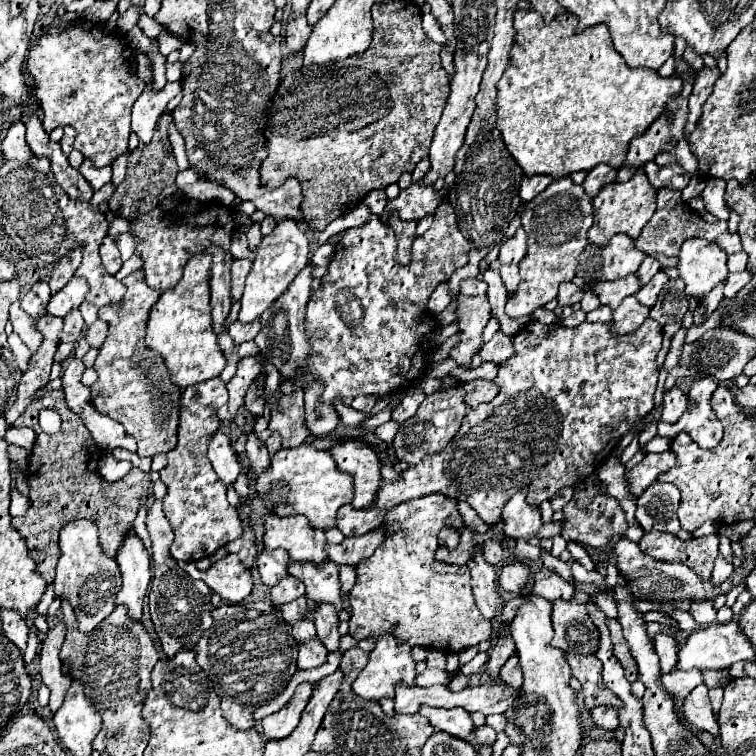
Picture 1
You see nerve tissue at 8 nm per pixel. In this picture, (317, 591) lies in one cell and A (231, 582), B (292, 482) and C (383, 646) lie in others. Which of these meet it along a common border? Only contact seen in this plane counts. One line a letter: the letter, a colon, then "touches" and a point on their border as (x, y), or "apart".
A: apart
B: apart
C: apart

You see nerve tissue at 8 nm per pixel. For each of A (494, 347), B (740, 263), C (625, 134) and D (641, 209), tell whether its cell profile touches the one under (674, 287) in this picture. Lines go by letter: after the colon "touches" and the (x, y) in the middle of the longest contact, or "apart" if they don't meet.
A: apart
B: apart
C: apart
D: apart

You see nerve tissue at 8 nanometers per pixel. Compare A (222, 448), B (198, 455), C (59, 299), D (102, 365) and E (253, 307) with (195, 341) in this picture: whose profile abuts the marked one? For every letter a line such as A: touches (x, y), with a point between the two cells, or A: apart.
A: apart
B: touches (201, 382)
C: apart
D: touches (156, 351)
E: apart

